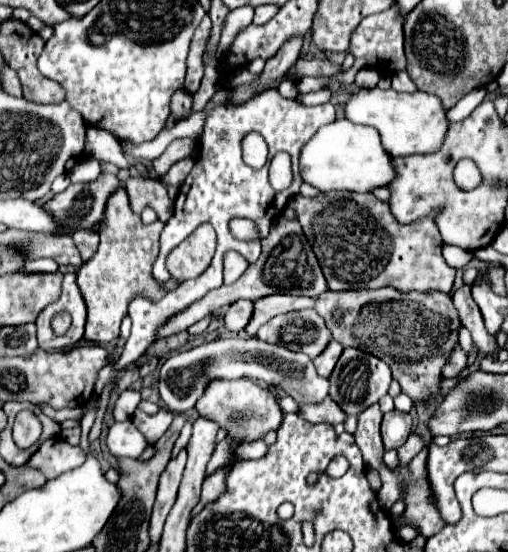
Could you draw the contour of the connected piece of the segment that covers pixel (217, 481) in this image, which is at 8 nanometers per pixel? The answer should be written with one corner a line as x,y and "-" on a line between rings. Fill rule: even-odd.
218,471
218,473
214,473
214,475
210,475
210,477
204,479
200,503
194,507
194,513
192,515
196,515
206,503
212,503
214,499
218,499
218,495
226,489
226,473
228,471

